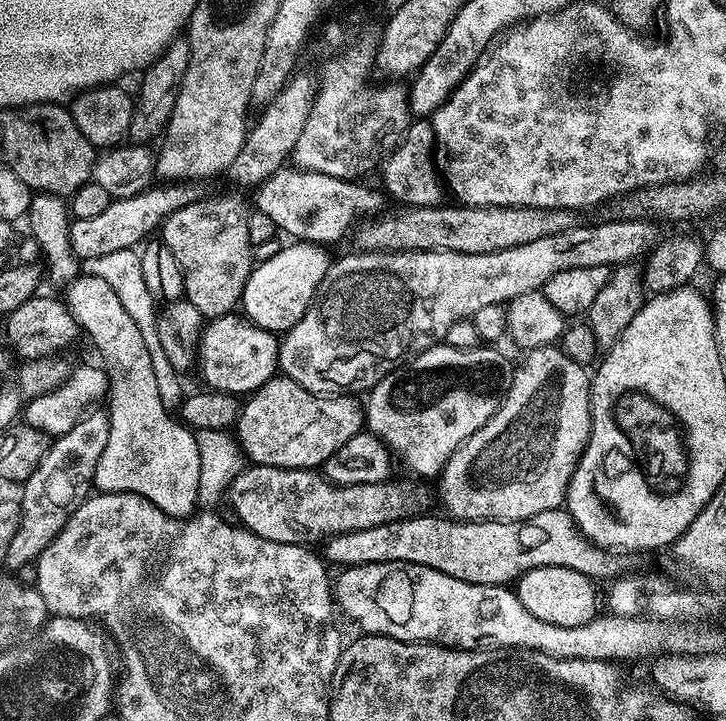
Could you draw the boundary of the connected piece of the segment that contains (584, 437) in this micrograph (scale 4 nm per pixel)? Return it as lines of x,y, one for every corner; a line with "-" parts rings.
549,346
546,348
534,348
527,353
528,356
521,362
512,374
512,385
508,387
508,392
504,395
504,401
500,403
500,408
486,422
486,426
482,426
474,434
470,434
470,438
466,438
466,442
462,446
458,446
458,450
448,459
444,466
443,472
438,477
440,483
440,496
444,499
443,511
449,517
458,520
497,520
498,522
518,522
526,518
534,518
534,514
542,514
546,510
554,510
561,507
568,499
568,487
570,486
570,478
574,474
574,470
578,466
580,456
584,452
586,442
590,438
590,398
592,397
592,381
590,372
587,367
578,362
574,362
574,358
570,358
559,346

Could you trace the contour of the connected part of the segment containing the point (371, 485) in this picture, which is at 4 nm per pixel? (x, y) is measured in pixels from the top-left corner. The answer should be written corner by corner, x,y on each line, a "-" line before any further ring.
252,464
245,467
242,472
233,478
231,487
226,492
226,500
232,503
232,508
236,511
235,519
239,521
245,528
249,528
254,534
258,534
258,538
270,538
270,542
286,542
287,544
303,544
305,546
315,545
315,540
319,542
327,541
334,536
342,536
347,532
356,530
370,530
370,526
382,526
386,522
398,522
406,520
410,516
421,515
425,511
424,508
428,504
428,488
427,483
416,482
420,484
399,484
395,478
389,478
382,482
366,482
358,486
342,486
341,484
332,484
319,471
310,468
276,468
275,466
262,466
261,464

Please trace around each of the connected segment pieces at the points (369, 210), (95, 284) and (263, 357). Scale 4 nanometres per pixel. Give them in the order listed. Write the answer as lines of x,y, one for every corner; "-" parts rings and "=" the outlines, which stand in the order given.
285,166
279,168
266,182
255,189
256,204
255,207
262,214
266,214
275,222
277,229
281,233
285,232
288,238
296,242
307,242
309,244
318,244
329,246
335,240
340,240
348,232
348,227
355,220
360,220
363,216
375,217
380,207
383,206
386,196
383,191
375,192
372,188
367,188
364,182
354,180
343,180
334,178
330,174
318,174
317,172
305,172
303,168
295,166
=
82,274
66,292
66,303
81,331
94,344
108,378
108,426
105,444
95,468
93,487
100,492
130,492
146,498
166,514
187,519
197,509
200,482
200,451
195,433
162,406
149,353
134,320
126,313
118,295
102,278
=
243,314
213,316
200,334
198,372
204,375
209,389
233,394
251,394
277,375
280,363
280,340

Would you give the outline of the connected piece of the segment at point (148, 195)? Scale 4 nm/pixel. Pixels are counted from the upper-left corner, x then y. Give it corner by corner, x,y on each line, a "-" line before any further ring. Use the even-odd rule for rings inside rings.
168,184
158,188
151,186
134,197
113,199
102,214
94,218
73,219
69,223
70,250
81,262
90,258
101,258
123,248
135,249
152,231
159,229
170,214
174,214
186,202
186,196
176,184

